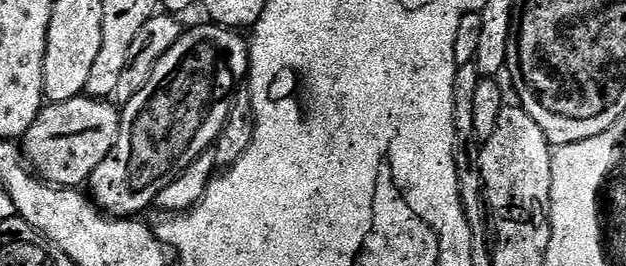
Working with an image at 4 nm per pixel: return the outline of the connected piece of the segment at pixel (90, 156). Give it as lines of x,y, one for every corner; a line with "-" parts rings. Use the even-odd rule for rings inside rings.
90,96
44,105
21,139
28,167
52,186
79,188
90,183
97,164
101,164
113,144
117,144
120,113
114,101

